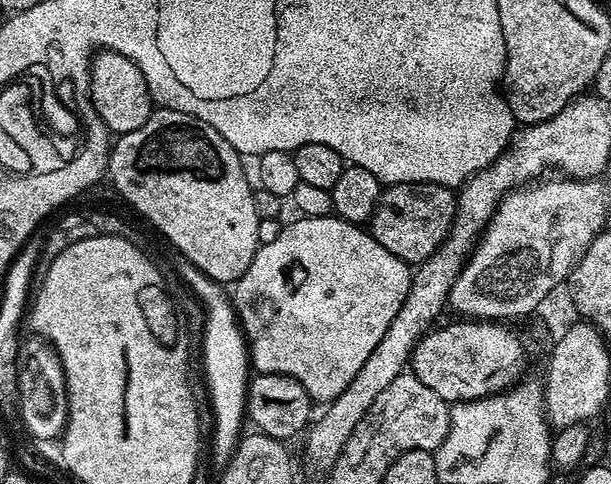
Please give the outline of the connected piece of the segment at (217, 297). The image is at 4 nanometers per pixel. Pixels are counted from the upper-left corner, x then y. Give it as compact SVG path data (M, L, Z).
M182 262L182 265L180 265L178 268L178 272L180 275L182 275L183 282L186 283L187 286L190 287L191 290L194 291L204 303L206 303L206 337L204 337L202 340L202 356L204 359L206 359L206 384L208 387L210 387L210 404L212 407L214 407L214 456L219 460L219 465L225 466L225 464L227 464L227 462L230 460L230 455L234 453L234 448L238 445L239 439L244 432L244 429L242 429L242 420L244 424L244 417L246 416L246 385L248 383L248 344L244 339L244 333L240 327L240 321L235 313L234 305L228 299L227 293L225 296L225 294L222 293L225 291L223 291L223 289L219 287L217 283L206 284L206 280L202 280L201 270L199 270L199 268L194 264Z

